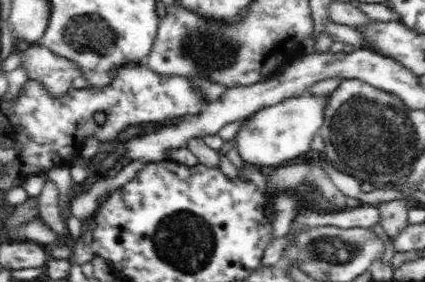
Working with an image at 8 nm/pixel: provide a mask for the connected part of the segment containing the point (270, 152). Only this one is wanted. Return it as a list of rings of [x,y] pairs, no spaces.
[[[317,95],[293,96],[284,99],[275,105],[259,110],[253,117],[235,126],[238,137],[236,149],[245,165],[266,170],[281,164],[287,164],[291,159],[308,152],[311,149],[313,137],[320,133],[323,119],[326,118],[327,99],[330,97],[317,97]]]

